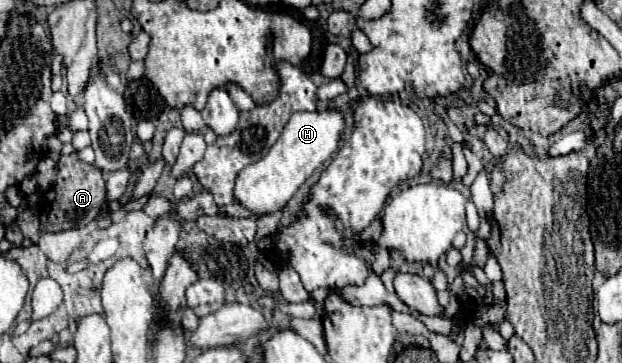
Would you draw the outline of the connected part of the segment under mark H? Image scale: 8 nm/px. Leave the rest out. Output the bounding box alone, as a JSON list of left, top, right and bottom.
[235,110,345,214]

